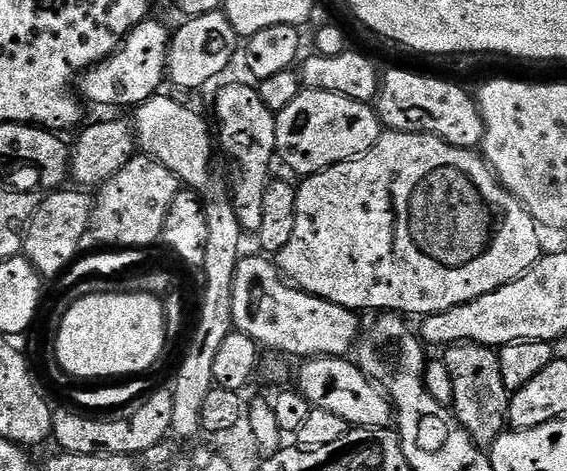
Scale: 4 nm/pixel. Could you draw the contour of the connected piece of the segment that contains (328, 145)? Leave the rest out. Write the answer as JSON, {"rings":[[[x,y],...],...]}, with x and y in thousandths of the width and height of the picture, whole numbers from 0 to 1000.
{"rings":[[[540,189],[529,191],[511,223],[490,236],[485,263],[490,335],[527,376],[557,372],[561,363],[651,325],[679,276],[668,238],[656,221],[601,206],[601,197]]]}

